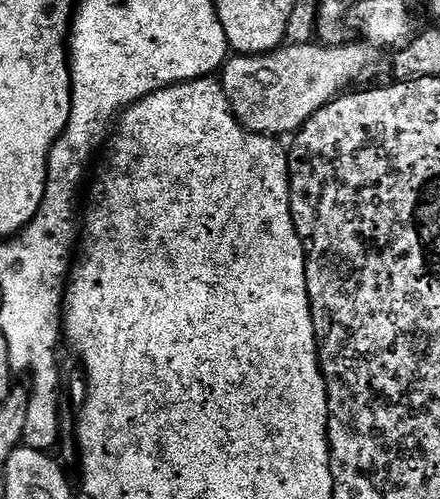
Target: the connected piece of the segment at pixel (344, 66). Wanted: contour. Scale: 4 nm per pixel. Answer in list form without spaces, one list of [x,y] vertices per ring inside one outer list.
[[[307,42],[300,46],[284,44],[270,54],[228,57],[221,67],[221,81],[235,119],[254,134],[294,135],[319,109],[350,91],[354,82],[361,81],[378,64],[380,51],[370,42],[345,42],[319,46]]]

